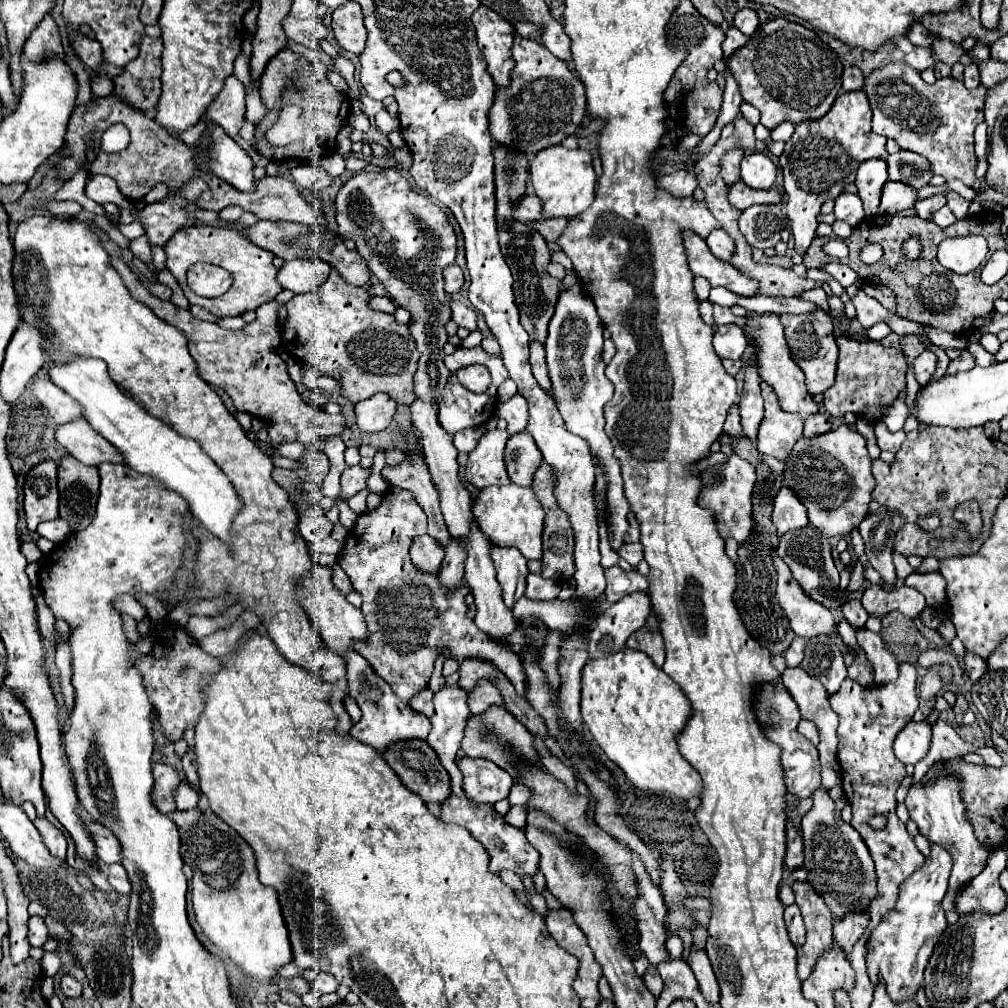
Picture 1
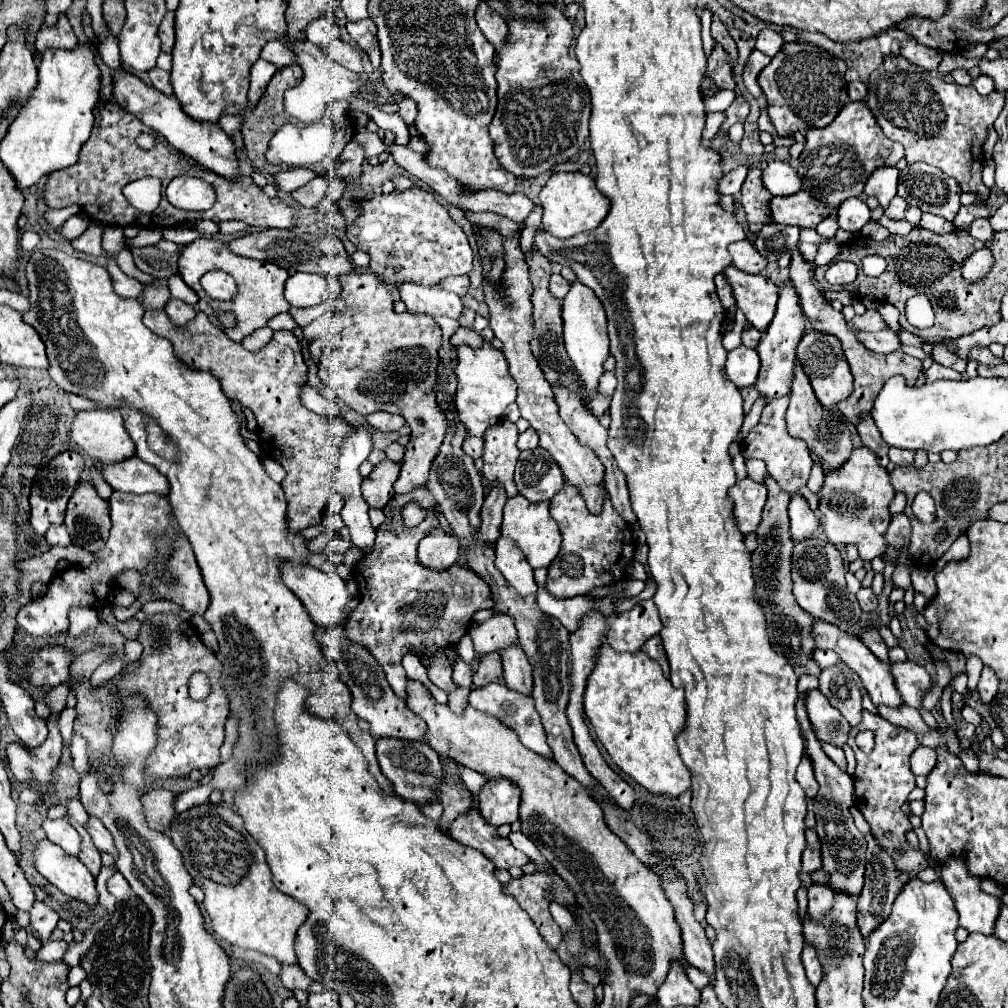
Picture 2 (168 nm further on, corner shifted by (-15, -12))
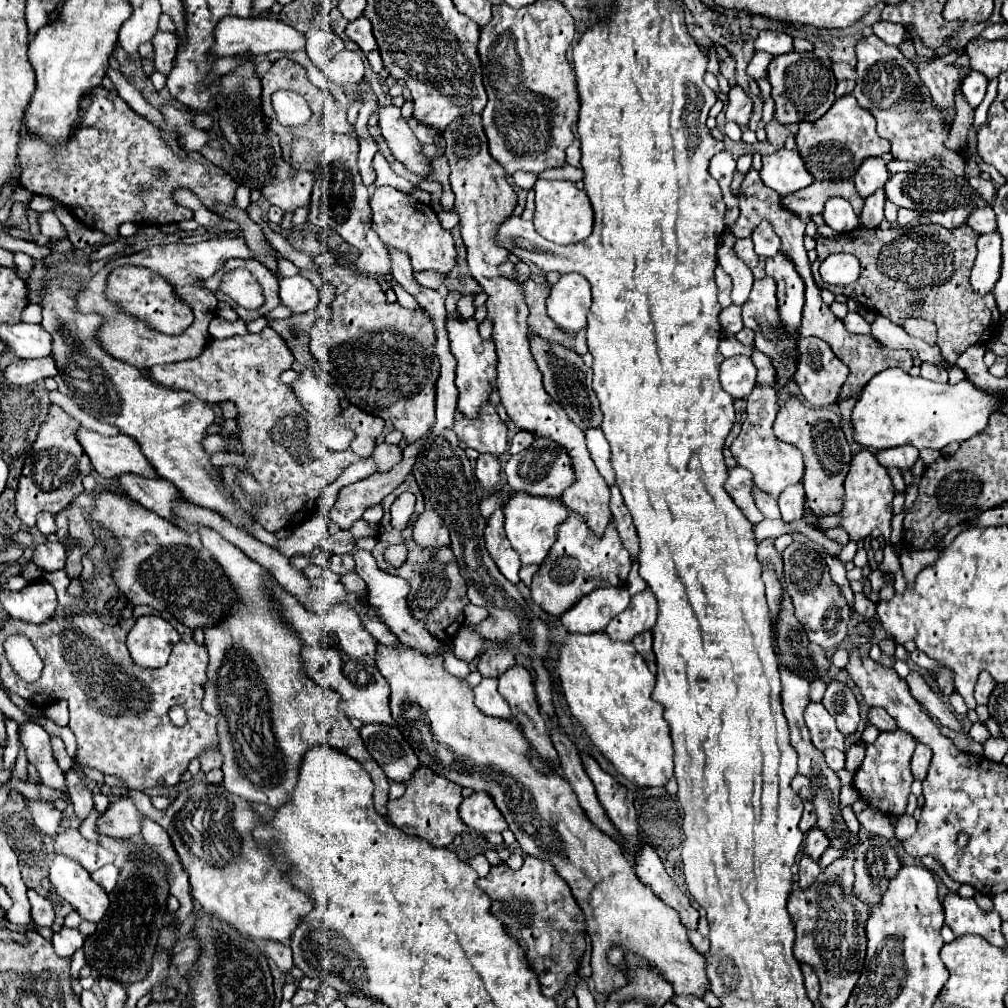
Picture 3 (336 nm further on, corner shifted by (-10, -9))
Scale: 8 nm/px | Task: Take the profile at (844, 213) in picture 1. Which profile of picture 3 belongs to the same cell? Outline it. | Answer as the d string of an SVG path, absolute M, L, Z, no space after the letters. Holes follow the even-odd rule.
M834 197L826 201L822 215L824 215L826 225L836 231L850 231L860 225L856 213L852 211L852 205L842 197Z

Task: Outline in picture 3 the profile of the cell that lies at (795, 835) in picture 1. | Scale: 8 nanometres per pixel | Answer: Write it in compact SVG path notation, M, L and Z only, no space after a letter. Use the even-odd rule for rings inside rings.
M812 827L808 833L806 833L806 841L804 841L804 855L808 855L810 859L818 861L820 855L828 849L828 841L826 841L826 835L818 829L818 827Z

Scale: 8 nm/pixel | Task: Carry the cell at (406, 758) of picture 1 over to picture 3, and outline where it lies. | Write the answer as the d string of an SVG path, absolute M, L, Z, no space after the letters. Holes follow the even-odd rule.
M364 725L360 729L366 749L388 775L388 779L398 783L408 783L414 771L418 771L420 761L412 751L410 743L402 737L396 727L390 725Z

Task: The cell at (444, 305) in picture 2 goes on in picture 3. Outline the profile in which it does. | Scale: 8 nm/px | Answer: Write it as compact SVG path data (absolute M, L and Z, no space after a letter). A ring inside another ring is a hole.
M334 135L334 139L322 147L318 157L318 167L314 171L316 183L310 203L310 221L316 225L332 227L346 243L354 245L360 251L358 261L354 263L358 271L370 273L374 277L380 277L382 281L392 279L390 269L390 253L386 245L380 241L380 237L370 229L370 193L364 187L358 171L358 141L348 135Z

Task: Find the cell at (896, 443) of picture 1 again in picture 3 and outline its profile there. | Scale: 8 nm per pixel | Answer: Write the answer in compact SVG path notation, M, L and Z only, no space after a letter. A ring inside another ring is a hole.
M912 445L882 449L882 451L876 451L876 459L878 459L880 465L884 465L884 467L910 469L910 467L914 465L914 461L918 459L918 449L914 449Z

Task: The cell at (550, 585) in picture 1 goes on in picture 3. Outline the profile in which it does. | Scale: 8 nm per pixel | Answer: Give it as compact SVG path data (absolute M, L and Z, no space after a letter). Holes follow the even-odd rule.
M626 585L620 587L600 587L584 595L576 605L562 613L560 621L568 633L596 633L626 609L630 603L630 593Z

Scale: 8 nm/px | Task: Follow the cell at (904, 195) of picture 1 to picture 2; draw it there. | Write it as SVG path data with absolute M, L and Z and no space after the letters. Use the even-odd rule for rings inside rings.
M895 196L887 208L883 208L883 214L891 220L901 220L907 210L907 202L901 196Z

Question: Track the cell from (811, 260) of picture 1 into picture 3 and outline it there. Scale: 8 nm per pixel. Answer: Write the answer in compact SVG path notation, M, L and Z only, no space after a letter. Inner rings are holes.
M922 223L918 227L902 229L866 229L858 227L840 237L818 237L816 239L818 259L812 263L812 275L820 289L830 289L836 295L860 301L860 305L878 311L892 323L902 325L908 317L928 319L938 329L936 345L942 357L950 363L970 347L988 341L996 331L1002 315L990 295L978 295L970 285L970 271L976 261L976 233L966 225L958 229L944 229L934 223ZM830 253L852 253L860 261L860 277L848 287L824 285L818 267ZM906 295L922 295L924 307L906 307Z

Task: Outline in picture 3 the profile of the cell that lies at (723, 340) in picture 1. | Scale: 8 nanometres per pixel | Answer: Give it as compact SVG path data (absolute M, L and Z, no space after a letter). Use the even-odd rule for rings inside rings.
M734 355L720 365L720 383L734 397L748 397L756 383L756 367L750 357Z

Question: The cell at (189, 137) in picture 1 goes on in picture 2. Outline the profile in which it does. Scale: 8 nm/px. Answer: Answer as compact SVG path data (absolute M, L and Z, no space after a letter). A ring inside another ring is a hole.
M113 70L113 80L115 80L115 100L119 106L123 106L125 112L131 112L133 116L137 116L143 124L147 124L149 128L159 132L175 150L193 158L203 168L207 168L211 172L219 172L219 176L227 176L229 180L239 176L235 146L233 146L231 138L219 128L219 124L197 122L197 120L189 118L183 112L183 108L175 96L159 94L159 90L155 90L153 86L147 86L133 74L127 74L123 70Z

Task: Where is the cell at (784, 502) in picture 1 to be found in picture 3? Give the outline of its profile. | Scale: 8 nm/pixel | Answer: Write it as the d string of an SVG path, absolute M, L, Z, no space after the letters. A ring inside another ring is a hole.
M802 483L788 487L778 497L778 505L780 505L780 513L782 513L784 523L792 523L792 521L802 519L802 511L804 511L804 487L802 487Z

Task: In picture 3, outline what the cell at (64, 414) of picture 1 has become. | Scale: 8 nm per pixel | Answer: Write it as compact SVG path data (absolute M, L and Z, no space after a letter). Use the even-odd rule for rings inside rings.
M80 425L76 429L76 437L84 447L86 455L90 457L92 467L104 479L116 479L122 473L158 477L154 469L150 469L150 463L146 461L146 457L142 455L140 445L124 433L108 437Z

